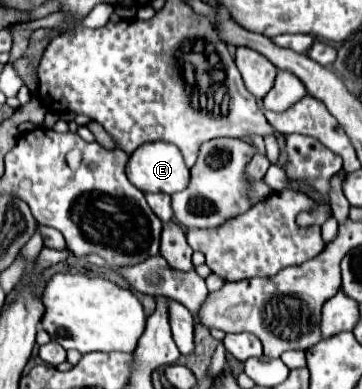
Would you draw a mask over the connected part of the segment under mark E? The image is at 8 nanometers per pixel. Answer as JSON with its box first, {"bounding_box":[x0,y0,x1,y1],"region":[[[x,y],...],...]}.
{"bounding_box":[125,142,189,194],"region":[[[169,142],[139,146],[129,156],[125,174],[141,192],[175,194],[189,184],[189,168],[185,166],[181,152]]]}

